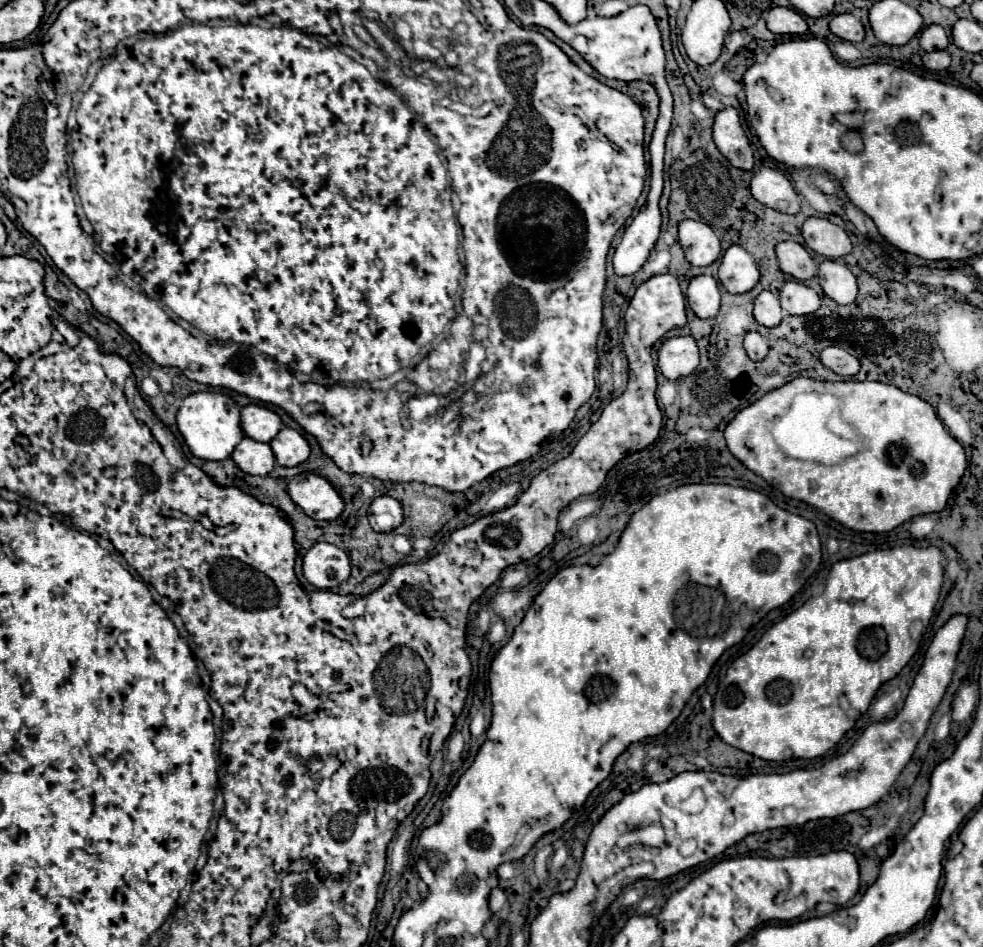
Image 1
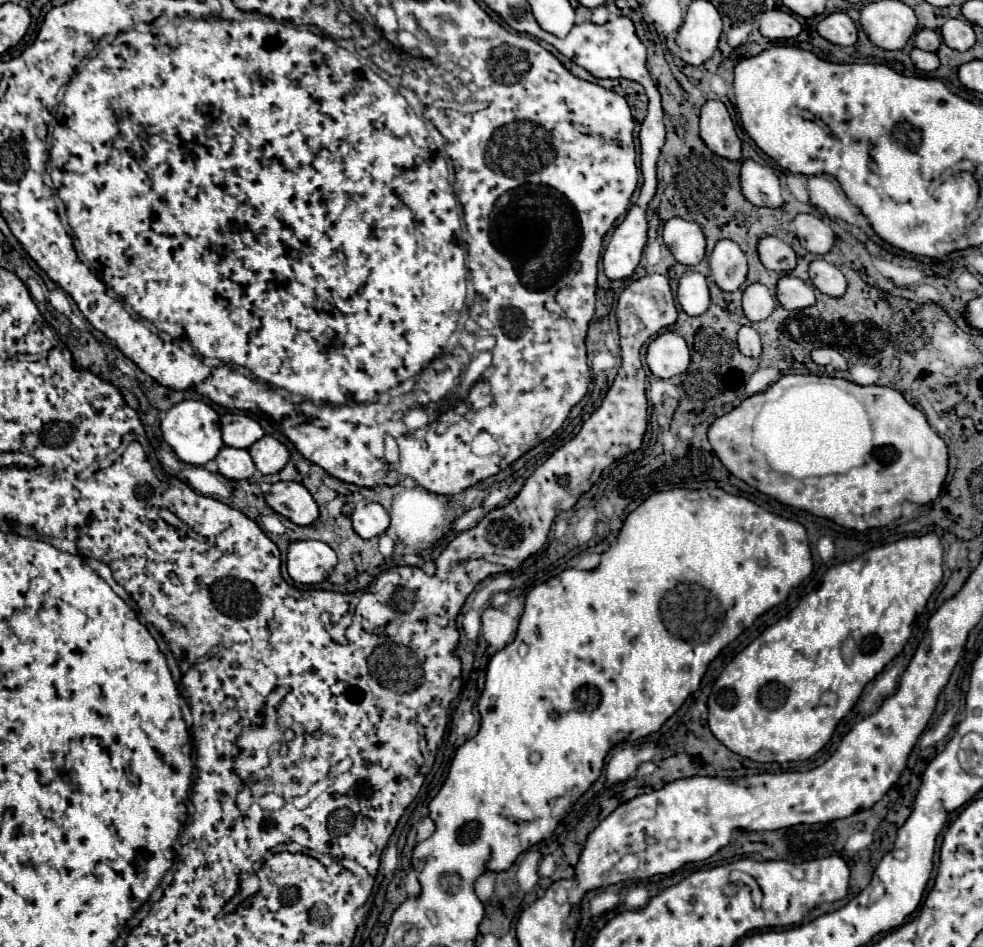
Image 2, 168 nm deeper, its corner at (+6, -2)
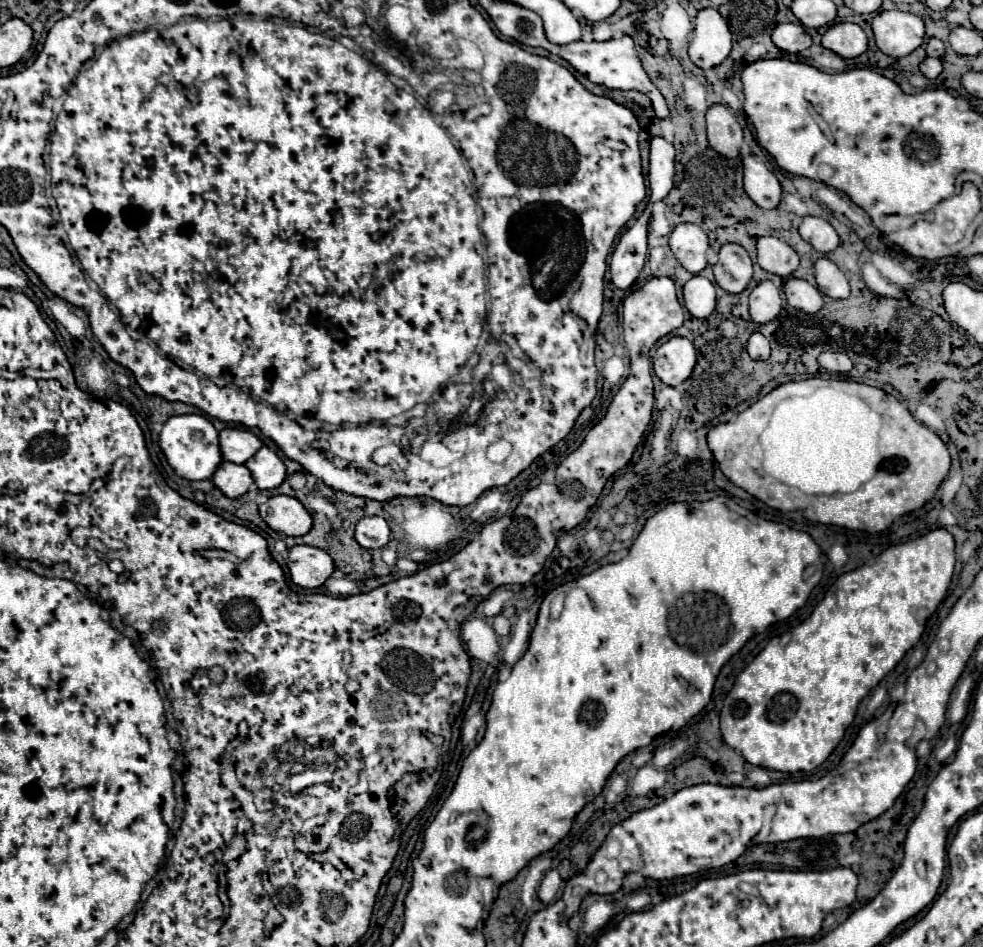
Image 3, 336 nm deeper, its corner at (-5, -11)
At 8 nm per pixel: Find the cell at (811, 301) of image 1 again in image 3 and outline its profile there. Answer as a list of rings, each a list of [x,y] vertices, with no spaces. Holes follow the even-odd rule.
[[[788,277],[788,281],[784,283],[784,295],[790,307],[808,313],[816,313],[824,305],[820,291],[814,285],[810,285],[806,279]]]

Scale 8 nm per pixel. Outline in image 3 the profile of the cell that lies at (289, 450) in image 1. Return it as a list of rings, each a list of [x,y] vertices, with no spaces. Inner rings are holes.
[[[262,447],[260,451],[256,451],[256,455],[248,459],[246,467],[258,489],[274,489],[286,477],[286,467],[282,459],[268,447]]]

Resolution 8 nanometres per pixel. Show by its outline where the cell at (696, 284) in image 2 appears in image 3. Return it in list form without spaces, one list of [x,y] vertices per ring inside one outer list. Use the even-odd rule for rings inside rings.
[[[694,275],[684,285],[684,305],[690,311],[690,315],[694,315],[698,319],[706,319],[716,307],[714,285],[706,277]]]

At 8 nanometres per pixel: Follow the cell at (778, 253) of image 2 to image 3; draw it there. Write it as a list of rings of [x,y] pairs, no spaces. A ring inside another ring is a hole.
[[[760,237],[758,239],[758,265],[764,271],[788,277],[798,269],[798,263],[800,263],[800,259],[788,243],[780,241],[778,237]]]

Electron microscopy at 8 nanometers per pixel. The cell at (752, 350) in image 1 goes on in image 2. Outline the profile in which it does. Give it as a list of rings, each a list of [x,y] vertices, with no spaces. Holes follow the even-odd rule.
[[[741,326],[741,330],[739,330],[739,350],[745,356],[761,356],[759,334],[751,326]]]

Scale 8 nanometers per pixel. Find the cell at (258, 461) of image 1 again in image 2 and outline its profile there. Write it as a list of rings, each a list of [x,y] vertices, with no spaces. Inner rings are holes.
[[[223,446],[221,452],[217,454],[217,464],[219,464],[219,474],[223,474],[229,480],[245,480],[255,474],[253,458],[247,450],[241,448],[231,448]]]

